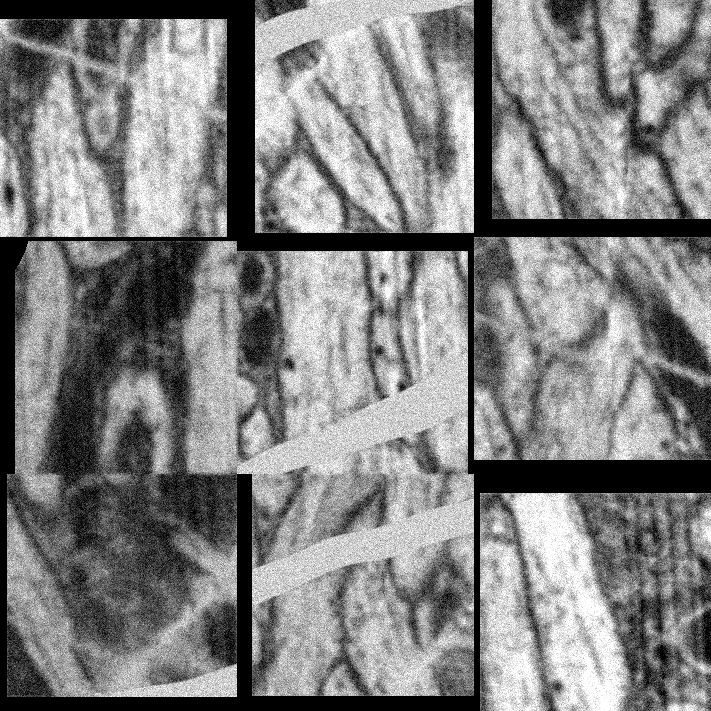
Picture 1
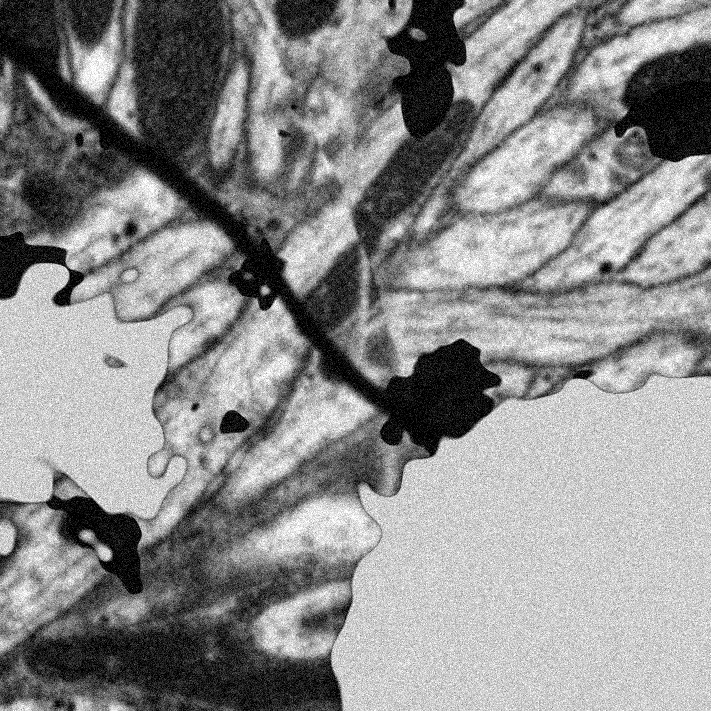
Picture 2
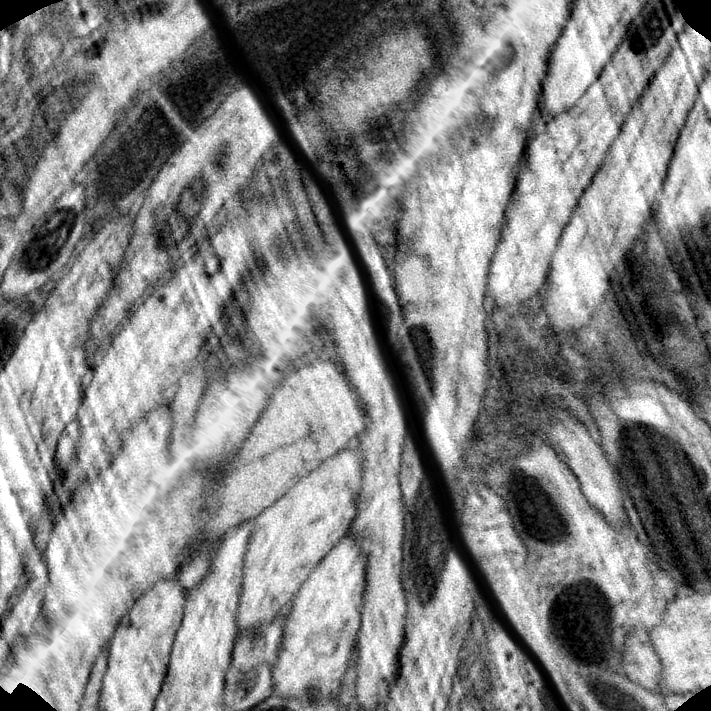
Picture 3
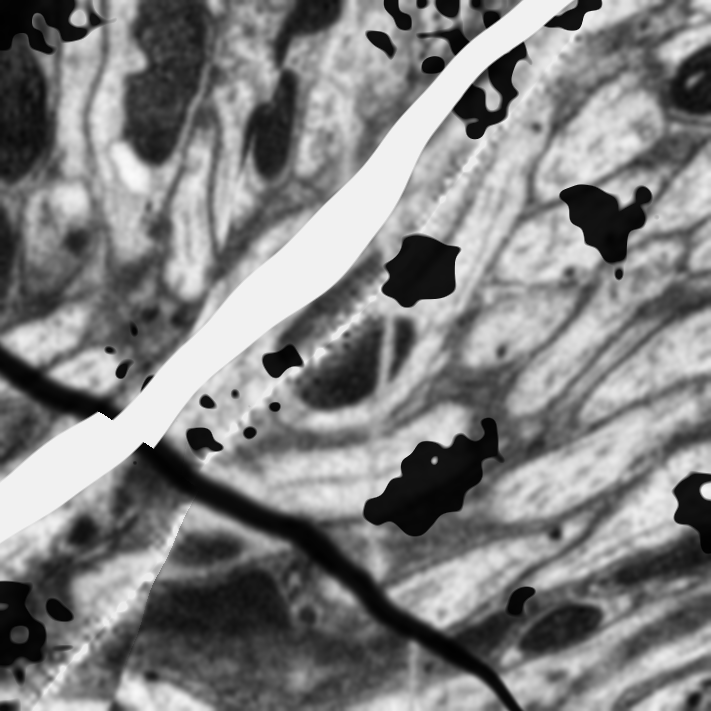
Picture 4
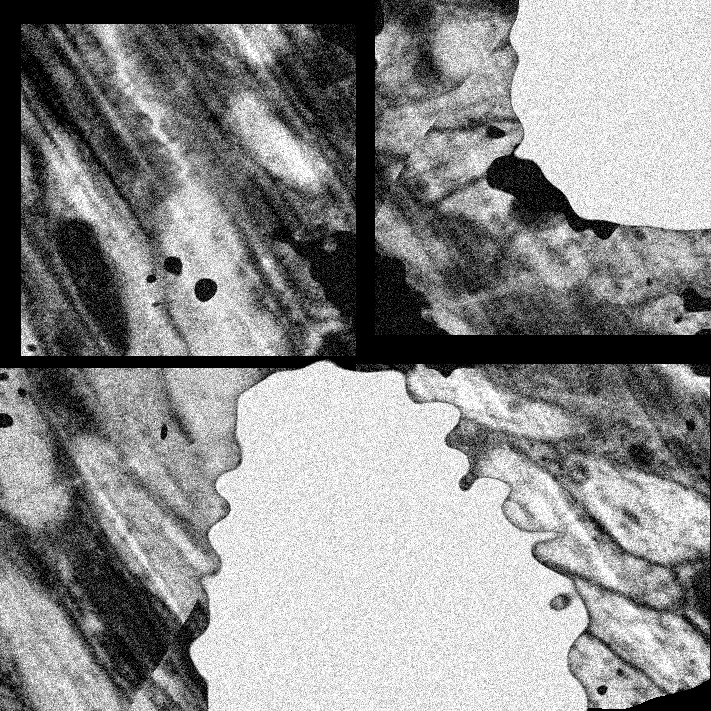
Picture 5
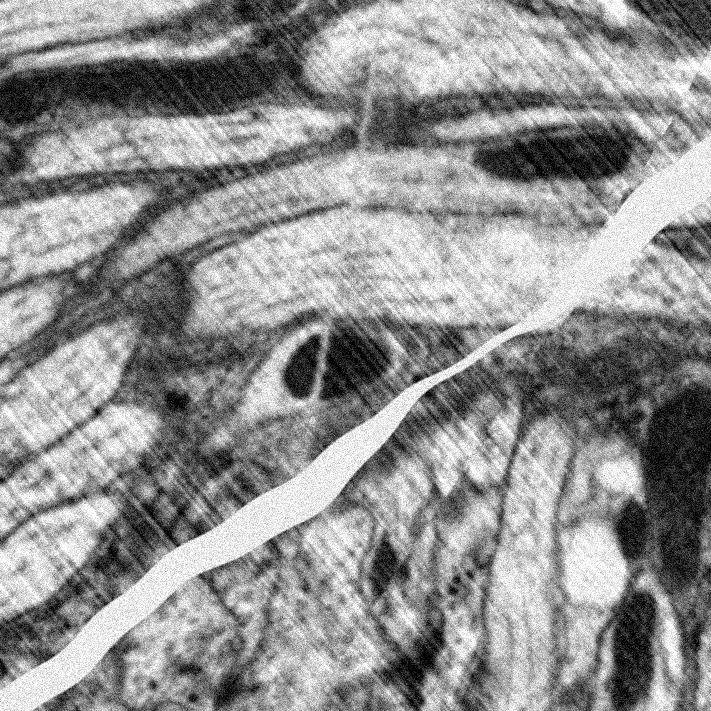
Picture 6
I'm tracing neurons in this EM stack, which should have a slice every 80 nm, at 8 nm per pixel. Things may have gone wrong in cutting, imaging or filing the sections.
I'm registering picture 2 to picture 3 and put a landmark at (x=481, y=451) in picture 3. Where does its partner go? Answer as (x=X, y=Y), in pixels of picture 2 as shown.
(x=294, y=228)

